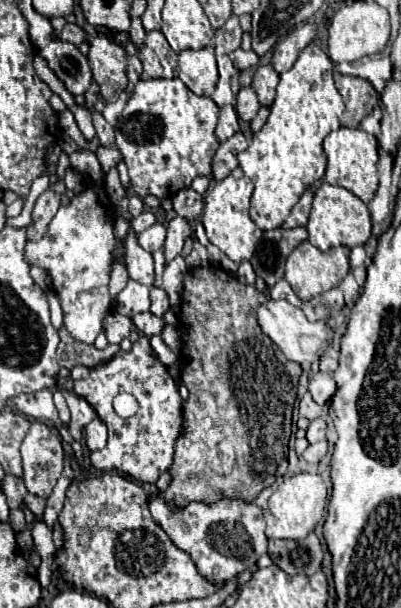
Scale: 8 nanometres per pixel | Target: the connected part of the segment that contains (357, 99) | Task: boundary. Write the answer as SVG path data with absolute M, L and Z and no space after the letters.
M336 71L334 81L346 103L346 113L348 113L348 117L342 117L340 123L344 127L358 127L360 121L366 115L370 115L370 111L380 103L378 93L368 81L360 77L346 77Z

